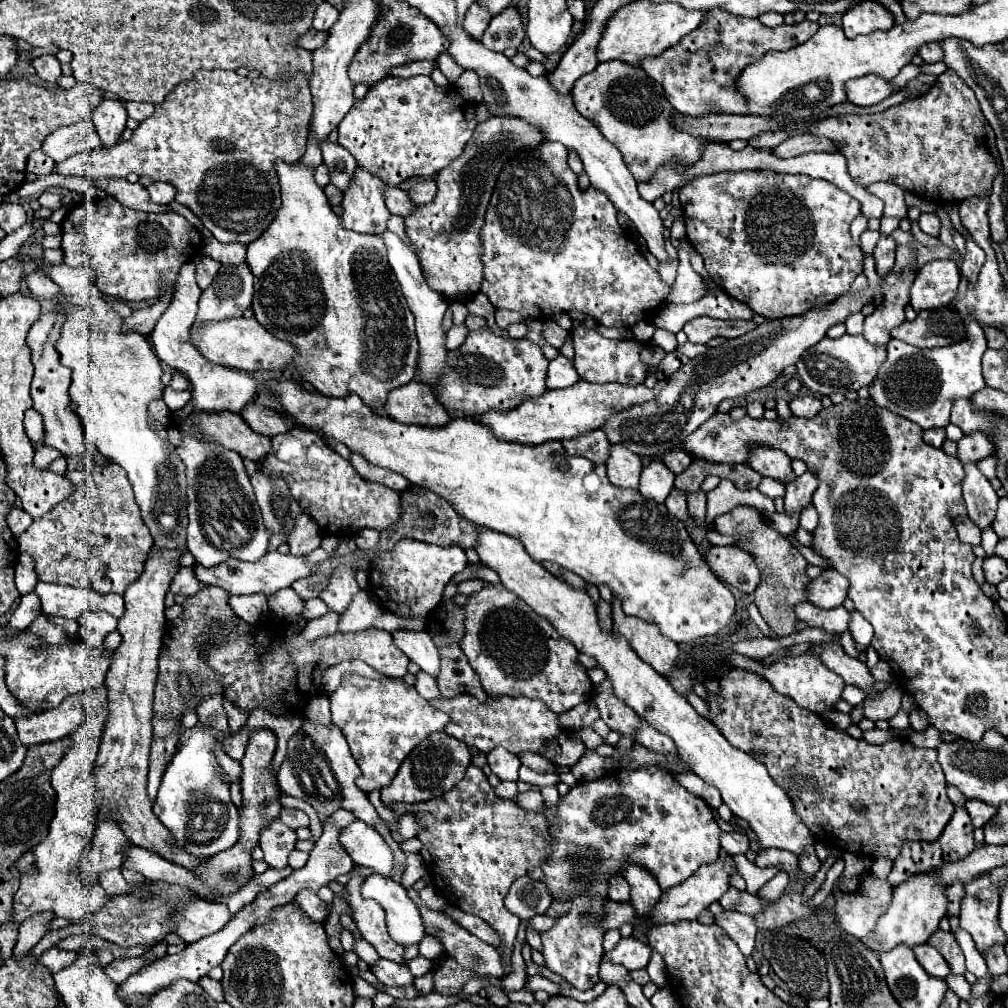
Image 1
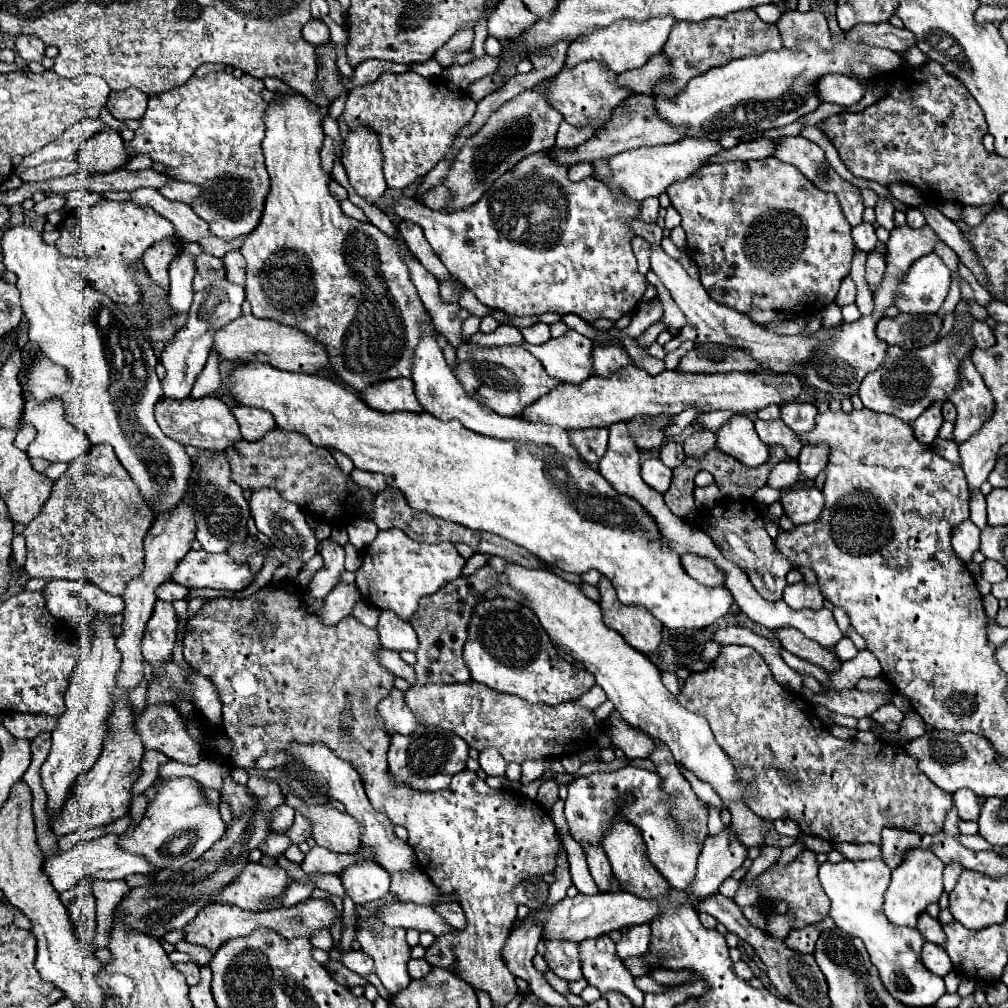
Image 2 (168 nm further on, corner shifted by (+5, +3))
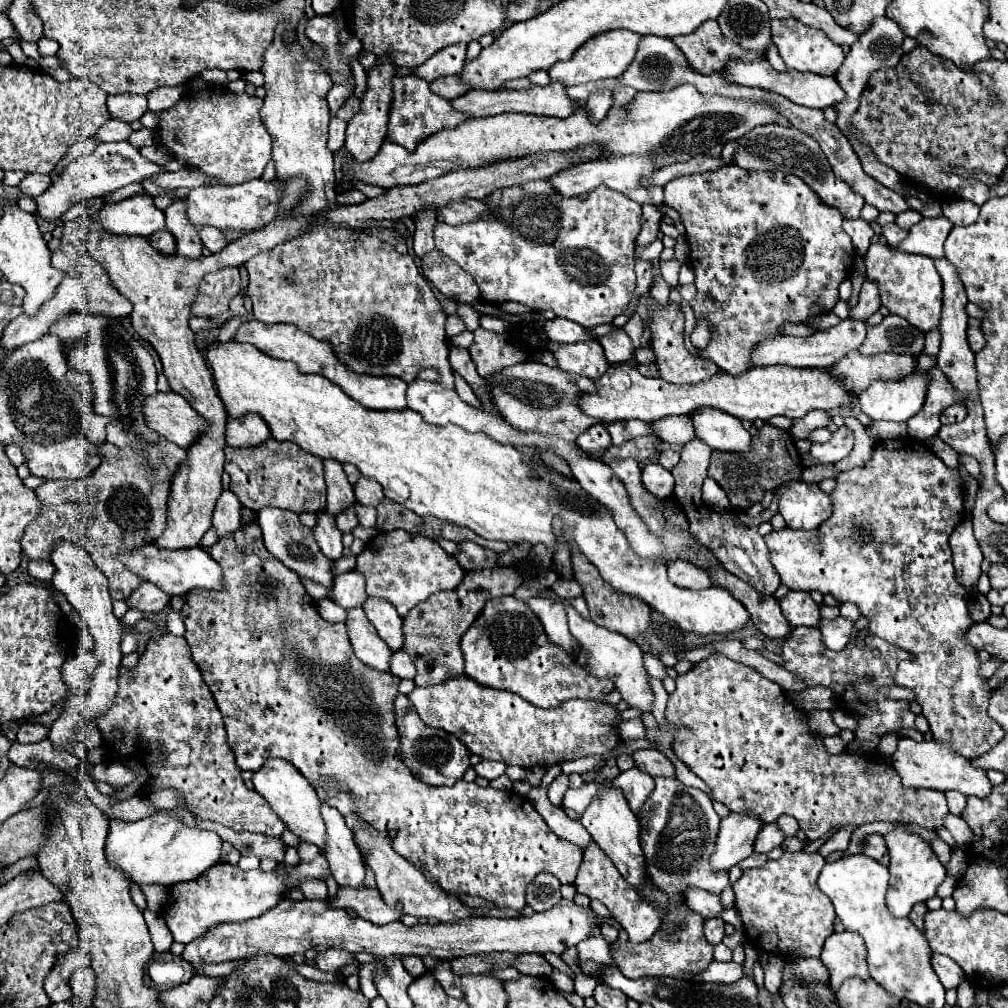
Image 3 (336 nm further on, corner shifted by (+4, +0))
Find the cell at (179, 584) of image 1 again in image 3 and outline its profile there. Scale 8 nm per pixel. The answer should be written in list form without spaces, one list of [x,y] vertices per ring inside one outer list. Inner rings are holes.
[[[141,583],[133,595],[129,595],[127,603],[133,609],[139,609],[143,613],[159,613],[169,605],[169,595],[163,593],[159,587],[155,587],[153,583]]]

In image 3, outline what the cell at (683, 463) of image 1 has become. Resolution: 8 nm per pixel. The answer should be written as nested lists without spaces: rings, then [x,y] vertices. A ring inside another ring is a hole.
[[[667,449],[667,451],[661,451],[661,455],[659,455],[659,463],[661,463],[665,469],[669,469],[669,471],[677,465],[677,461],[679,461],[679,453],[677,453],[677,451]]]

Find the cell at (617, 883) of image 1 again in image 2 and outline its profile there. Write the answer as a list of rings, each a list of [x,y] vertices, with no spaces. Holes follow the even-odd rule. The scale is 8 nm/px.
[[[584,846],[584,854],[586,854],[586,862],[588,862],[588,868],[590,868],[590,874],[598,886],[600,892],[610,892],[612,888],[612,868],[610,868],[610,862],[604,854],[602,848],[594,848],[594,846]]]

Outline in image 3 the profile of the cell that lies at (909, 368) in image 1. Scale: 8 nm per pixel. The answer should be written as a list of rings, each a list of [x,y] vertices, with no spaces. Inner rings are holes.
[[[911,373],[909,377],[905,377],[901,381],[875,381],[865,391],[859,393],[861,411],[865,415],[869,415],[873,421],[879,421],[879,419],[883,419],[883,421],[909,421],[923,407],[927,381],[929,381],[927,375],[917,375],[917,373]]]

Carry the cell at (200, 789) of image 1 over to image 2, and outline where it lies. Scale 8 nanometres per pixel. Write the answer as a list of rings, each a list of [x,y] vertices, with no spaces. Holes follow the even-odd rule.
[[[164,778],[136,830],[128,836],[120,836],[120,846],[148,858],[158,870],[162,870],[168,868],[168,864],[186,864],[200,858],[222,838],[226,830],[224,826],[218,808],[206,800],[200,782],[194,778]]]

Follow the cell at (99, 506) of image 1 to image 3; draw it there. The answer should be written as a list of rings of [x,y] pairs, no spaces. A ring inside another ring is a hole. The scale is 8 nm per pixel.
[[[103,443],[99,445],[99,451],[103,461],[91,477],[79,481],[45,481],[35,489],[37,499],[41,501],[41,511],[33,523],[25,527],[21,549],[29,559],[47,561],[53,543],[77,543],[107,575],[111,599],[127,599],[141,579],[129,573],[129,569],[115,557],[139,547],[141,543],[155,541],[161,535],[167,519],[171,481],[165,471],[153,471],[153,475],[149,475],[149,471],[141,467],[141,455],[137,455],[137,451],[129,451],[129,447],[119,449],[113,443]]]

